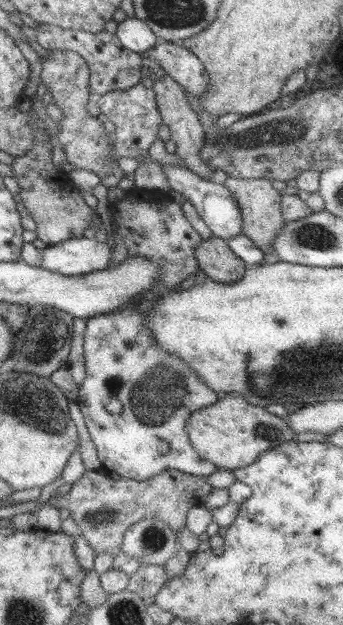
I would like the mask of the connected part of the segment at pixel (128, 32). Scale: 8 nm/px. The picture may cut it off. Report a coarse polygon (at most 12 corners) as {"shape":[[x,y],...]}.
{"shape":[[134,16],[117,23],[122,47],[134,53],[159,42],[146,23]]}

